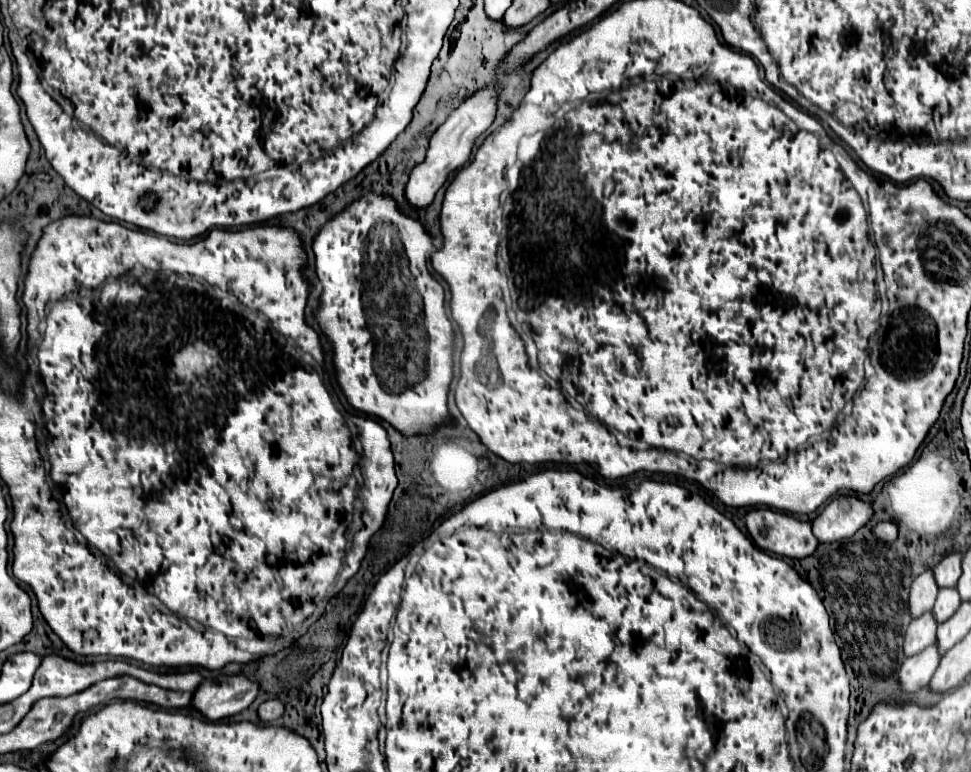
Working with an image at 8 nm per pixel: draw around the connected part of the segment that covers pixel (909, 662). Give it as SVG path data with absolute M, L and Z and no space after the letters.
M928 646L922 654L916 654L914 658L906 658L898 670L898 682L900 682L900 690L914 694L920 688L924 688L932 674L936 672L940 662L940 654L938 650L934 650L934 646Z

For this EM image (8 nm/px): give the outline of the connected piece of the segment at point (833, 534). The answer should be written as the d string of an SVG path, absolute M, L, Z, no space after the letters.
M838 496L812 520L812 532L818 542L838 542L850 538L870 518L870 502L862 502L856 496Z

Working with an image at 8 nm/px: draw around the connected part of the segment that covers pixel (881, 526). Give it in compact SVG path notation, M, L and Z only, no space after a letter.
M878 522L872 532L876 538L886 540L886 542L894 542L898 538L898 528L894 522Z

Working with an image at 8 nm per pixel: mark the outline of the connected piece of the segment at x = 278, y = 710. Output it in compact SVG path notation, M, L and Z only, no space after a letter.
M266 700L258 708L258 718L264 724L270 724L270 722L278 720L282 714L284 714L284 704L280 700Z

